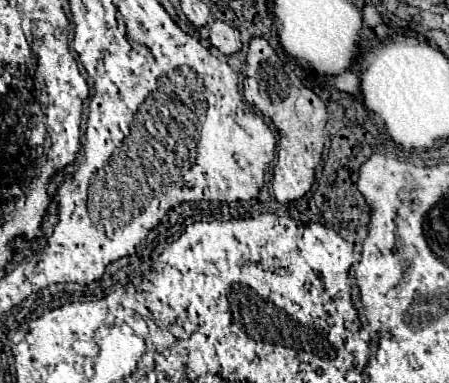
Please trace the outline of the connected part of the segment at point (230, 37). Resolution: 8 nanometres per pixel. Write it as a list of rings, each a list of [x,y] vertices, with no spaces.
[[[215,20],[209,28],[209,40],[211,44],[225,56],[231,56],[241,50],[241,40],[239,40],[239,30],[227,26],[221,20]]]

